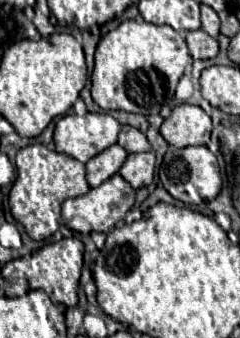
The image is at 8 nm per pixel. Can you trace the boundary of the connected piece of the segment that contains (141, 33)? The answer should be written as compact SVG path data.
M143 20L121 22L97 44L91 96L103 110L123 110L143 116L159 114L163 104L171 104L175 86L187 66L191 66L191 60L183 36L171 26L155 26Z

